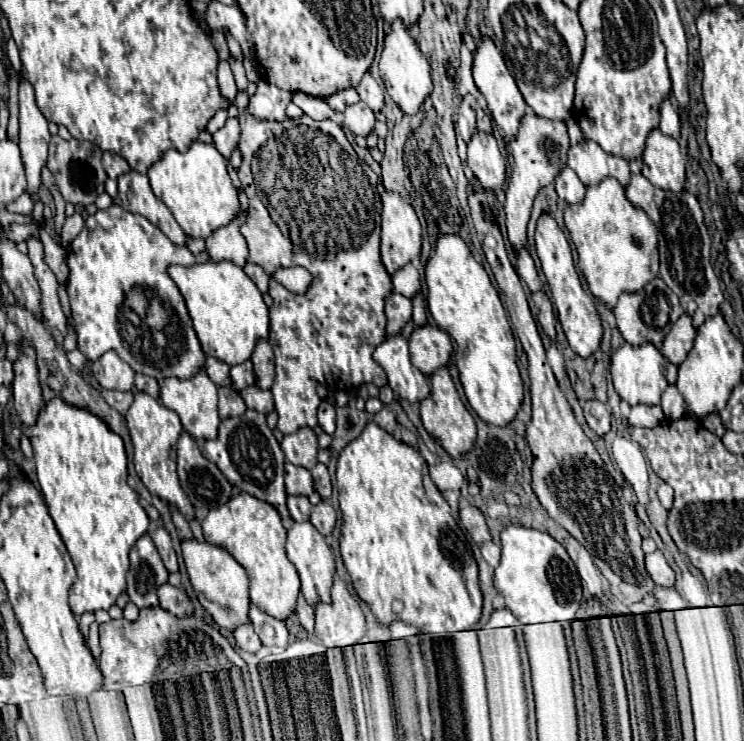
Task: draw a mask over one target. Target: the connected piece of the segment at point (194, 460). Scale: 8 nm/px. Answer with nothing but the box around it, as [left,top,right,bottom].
[177,431,233,509]

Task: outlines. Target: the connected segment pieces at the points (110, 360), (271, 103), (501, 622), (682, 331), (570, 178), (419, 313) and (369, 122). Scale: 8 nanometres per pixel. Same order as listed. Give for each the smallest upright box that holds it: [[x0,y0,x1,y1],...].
[[93,351,135,391],[247,79,291,121],[487,609,517,627],[661,315,697,365],[555,167,585,203],[413,295,427,327],[343,103,375,137]]

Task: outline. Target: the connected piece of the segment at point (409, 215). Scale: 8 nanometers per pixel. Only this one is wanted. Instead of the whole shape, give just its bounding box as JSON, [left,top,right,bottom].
[381,191,421,275]

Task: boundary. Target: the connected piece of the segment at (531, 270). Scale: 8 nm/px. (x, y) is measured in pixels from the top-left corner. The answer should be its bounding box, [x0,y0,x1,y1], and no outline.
[517,249,543,293]

